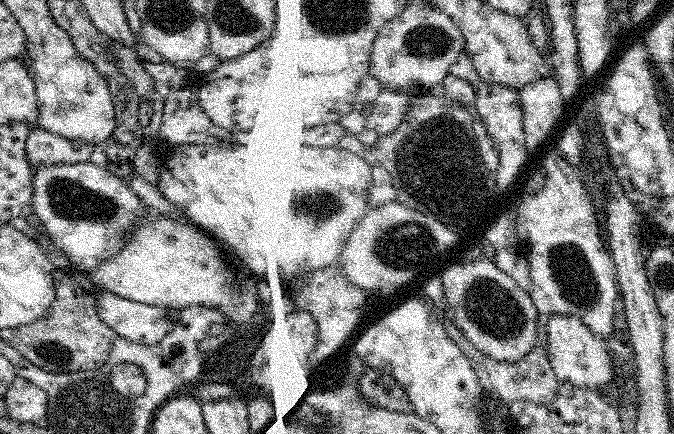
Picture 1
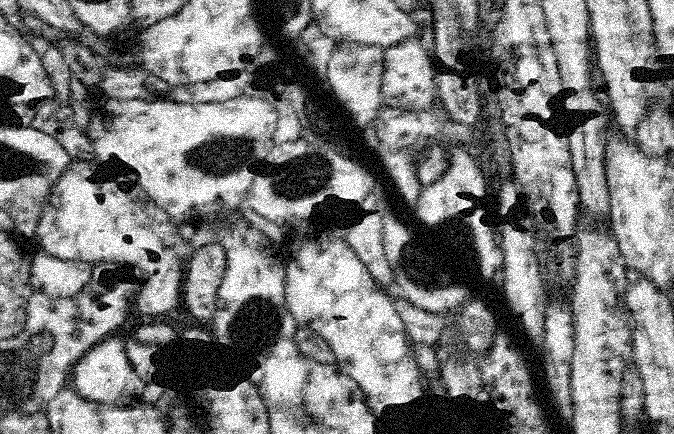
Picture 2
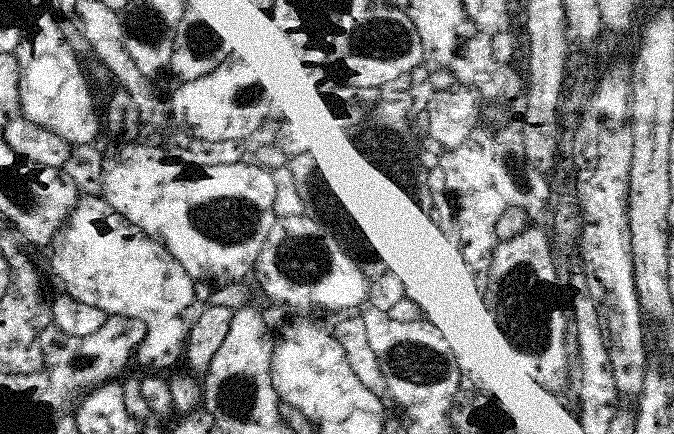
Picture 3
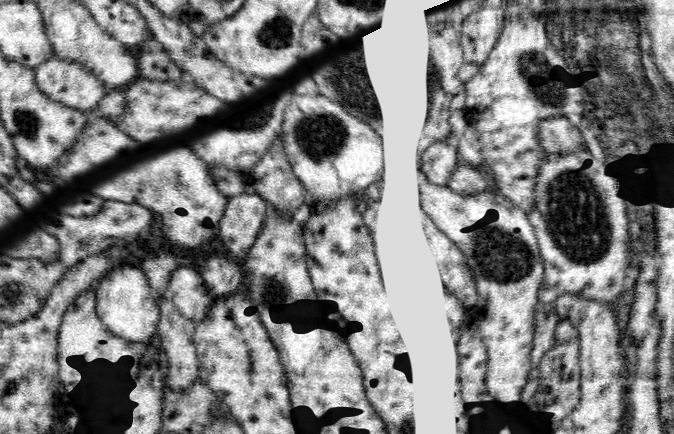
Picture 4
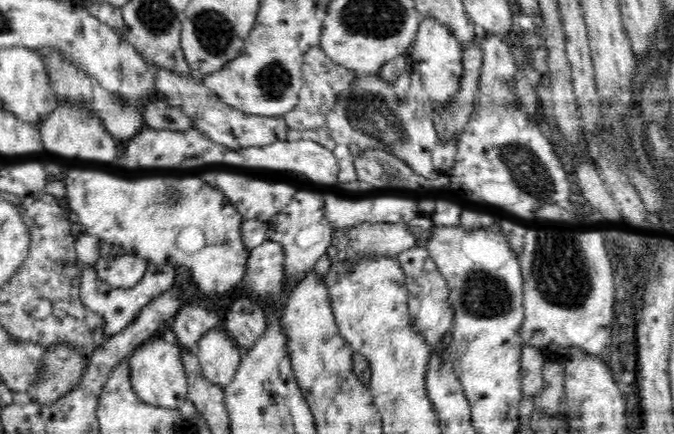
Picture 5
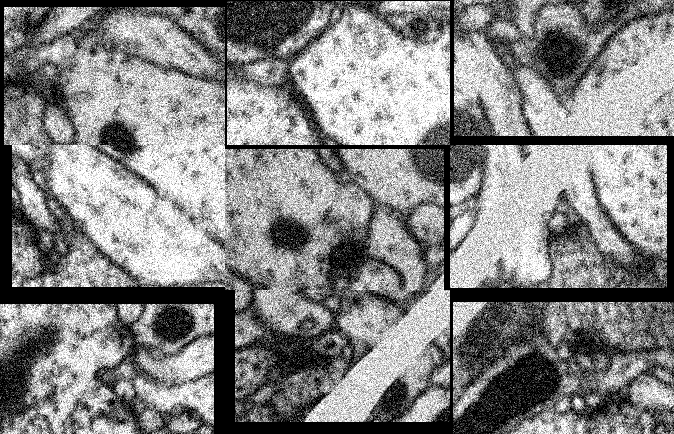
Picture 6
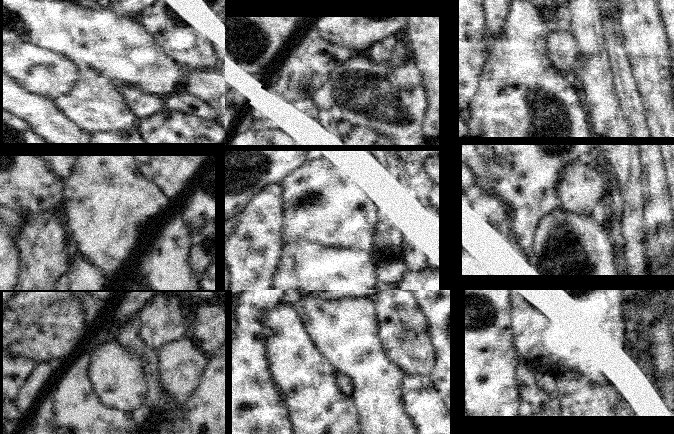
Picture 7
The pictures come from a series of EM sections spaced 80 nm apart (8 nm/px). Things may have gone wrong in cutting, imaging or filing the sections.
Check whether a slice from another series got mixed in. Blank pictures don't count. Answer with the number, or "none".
6

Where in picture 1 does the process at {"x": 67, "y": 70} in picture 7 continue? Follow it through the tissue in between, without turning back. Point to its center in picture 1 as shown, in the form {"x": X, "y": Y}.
{"x": 7, "y": 94}

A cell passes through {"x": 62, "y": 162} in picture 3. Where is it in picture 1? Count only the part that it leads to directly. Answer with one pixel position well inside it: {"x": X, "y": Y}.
{"x": 44, "y": 147}

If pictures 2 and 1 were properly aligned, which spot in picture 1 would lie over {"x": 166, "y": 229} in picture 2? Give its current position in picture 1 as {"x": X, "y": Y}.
{"x": 256, "y": 289}

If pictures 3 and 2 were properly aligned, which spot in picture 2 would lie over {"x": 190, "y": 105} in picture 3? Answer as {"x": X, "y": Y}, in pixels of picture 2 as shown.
{"x": 167, "y": 51}

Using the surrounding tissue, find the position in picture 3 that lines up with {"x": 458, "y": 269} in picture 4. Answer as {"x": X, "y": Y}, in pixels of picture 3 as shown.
{"x": 375, "y": 373}

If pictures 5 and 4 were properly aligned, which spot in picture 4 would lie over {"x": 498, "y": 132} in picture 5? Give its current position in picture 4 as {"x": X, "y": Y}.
{"x": 520, "y": 43}

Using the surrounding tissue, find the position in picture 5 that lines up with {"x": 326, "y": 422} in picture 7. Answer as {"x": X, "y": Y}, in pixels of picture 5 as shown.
{"x": 348, "y": 416}

